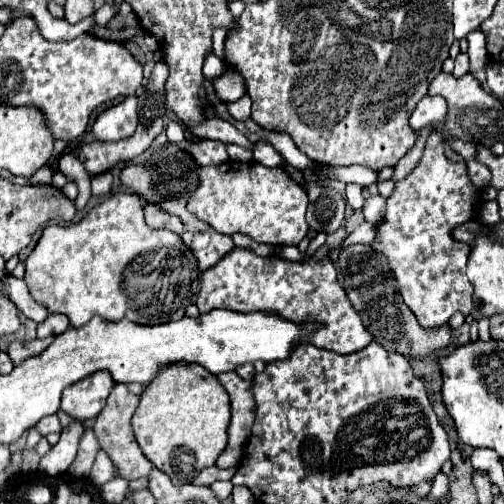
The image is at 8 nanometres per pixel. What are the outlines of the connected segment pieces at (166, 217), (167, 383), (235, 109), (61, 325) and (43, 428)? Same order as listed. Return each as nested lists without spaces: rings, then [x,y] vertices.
[[[146,205],[146,223],[154,229],[168,229],[174,233],[182,233],[182,221],[170,213],[164,213],[158,205]]]
[[[168,365],[142,393],[132,417],[136,441],[144,455],[174,483],[192,483],[194,477],[216,463],[228,445],[230,399],[214,373],[200,365]]]
[[[244,95],[242,99],[234,101],[228,105],[228,113],[236,119],[236,121],[248,121],[250,119],[250,97]]]
[[[50,313],[46,321],[38,323],[38,337],[54,337],[64,333],[70,327],[68,317],[60,315],[60,313]]]
[[[50,415],[50,417],[44,417],[44,421],[40,421],[40,425],[36,425],[36,429],[40,433],[60,433],[62,431],[62,425],[60,425],[60,419],[58,415]]]

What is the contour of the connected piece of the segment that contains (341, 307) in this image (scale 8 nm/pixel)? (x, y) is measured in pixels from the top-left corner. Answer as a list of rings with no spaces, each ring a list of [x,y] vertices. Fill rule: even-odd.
[[[234,249],[218,265],[202,273],[202,287],[196,301],[200,313],[212,309],[230,309],[238,313],[276,313],[284,319],[304,323],[314,321],[318,329],[312,331],[308,343],[334,353],[356,353],[364,349],[372,337],[362,325],[360,315],[350,305],[344,289],[338,283],[336,267],[330,257],[310,261],[286,261],[280,257],[258,257],[248,249]]]

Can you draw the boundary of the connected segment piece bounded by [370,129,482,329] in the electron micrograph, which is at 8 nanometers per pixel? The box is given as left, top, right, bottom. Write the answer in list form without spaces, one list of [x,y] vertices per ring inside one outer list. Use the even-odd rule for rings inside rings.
[[[434,129],[428,137],[420,163],[408,177],[396,183],[394,193],[388,197],[386,215],[378,223],[376,237],[370,245],[372,251],[386,257],[388,269],[398,281],[404,303],[424,329],[446,325],[456,311],[462,315],[470,315],[472,311],[472,283],[466,277],[470,249],[466,243],[456,241],[452,231],[473,219],[482,191],[470,181],[466,161],[454,163],[444,155],[442,141],[444,135]]]

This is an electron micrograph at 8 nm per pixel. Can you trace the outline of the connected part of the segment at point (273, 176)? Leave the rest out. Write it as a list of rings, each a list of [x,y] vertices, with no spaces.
[[[226,161],[222,165],[200,167],[198,173],[200,173],[200,185],[188,199],[188,211],[198,215],[208,225],[212,225],[216,231],[226,233],[226,235],[242,233],[242,235],[248,235],[254,241],[266,243],[266,245],[298,245],[306,237],[306,233],[308,233],[308,223],[306,223],[308,195],[282,167],[266,167],[256,161],[248,161],[248,163]]]

